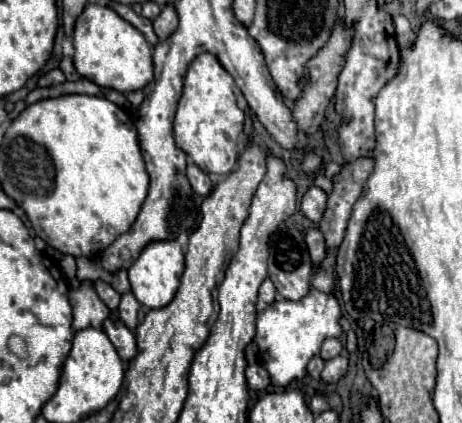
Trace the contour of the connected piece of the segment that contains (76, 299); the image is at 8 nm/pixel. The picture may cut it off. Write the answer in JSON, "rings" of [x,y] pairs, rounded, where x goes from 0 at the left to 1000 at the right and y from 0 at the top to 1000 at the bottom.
{"rings":[[[197,662],[175,667],[175,676],[149,695],[149,714],[158,728],[158,780],[219,775],[223,757],[236,747],[236,728],[210,700]]]}

